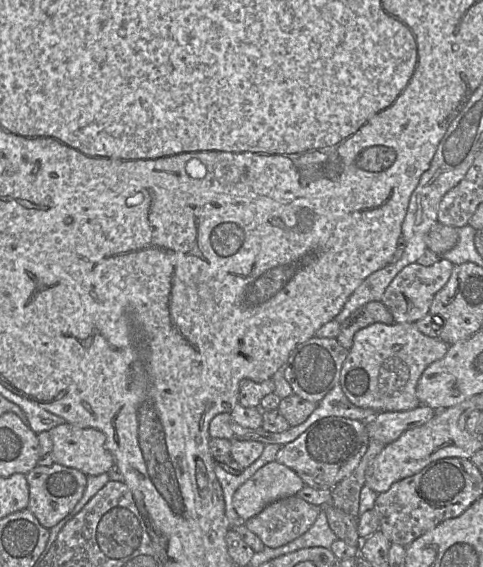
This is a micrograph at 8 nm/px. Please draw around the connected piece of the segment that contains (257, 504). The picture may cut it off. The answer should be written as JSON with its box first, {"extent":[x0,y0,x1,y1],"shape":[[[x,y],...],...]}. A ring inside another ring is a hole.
{"extent":[233,460,304,522],"shape":[[[274,460],[261,467],[236,490],[233,507],[245,522],[270,503],[297,495],[304,486],[295,471]]]}

